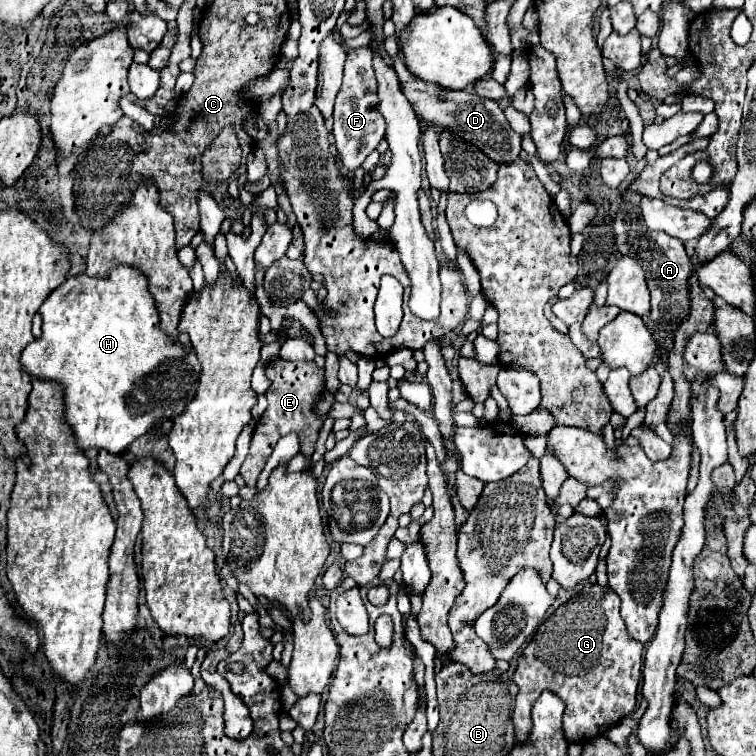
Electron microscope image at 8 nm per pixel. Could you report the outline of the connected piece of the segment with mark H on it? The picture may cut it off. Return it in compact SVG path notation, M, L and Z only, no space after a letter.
M116 267L108 279L76 275L54 289L40 307L42 337L32 341L20 357L22 371L32 377L44 377L62 385L64 419L72 429L78 449L99 447L120 454L134 439L148 433L160 419L172 419L182 413L186 399L194 397L198 383L198 361L194 351L186 353L180 343L168 339L158 327L158 311L148 293L142 273L132 267Z

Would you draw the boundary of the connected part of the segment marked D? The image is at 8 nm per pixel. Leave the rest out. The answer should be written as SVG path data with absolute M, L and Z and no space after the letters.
M400 55L394 61L394 69L398 73L402 91L404 91L406 99L410 101L418 119L430 119L430 123L434 123L434 127L438 127L438 131L444 131L444 129L454 131L464 141L486 151L486 155L490 159L494 159L496 163L506 163L506 161L512 161L520 155L520 151L522 151L520 135L516 135L512 131L512 127L508 125L498 101L484 99L472 91L446 91L446 87L430 85L422 79L414 77L404 67L404 59Z

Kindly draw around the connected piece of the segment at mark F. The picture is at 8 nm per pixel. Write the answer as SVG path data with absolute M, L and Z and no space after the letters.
M368 47L352 49L344 65L342 87L336 95L334 129L332 129L336 137L338 157L348 171L356 171L384 137L386 123L376 107L378 107L378 97L376 97L376 77L372 69L372 51Z

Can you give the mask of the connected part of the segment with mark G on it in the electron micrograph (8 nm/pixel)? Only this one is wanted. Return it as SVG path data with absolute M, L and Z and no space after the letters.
M584 583L566 605L560 605L534 633L532 641L526 645L522 655L518 657L518 667L514 673L514 683L518 685L516 707L512 713L516 743L526 743L532 731L530 709L542 691L550 691L558 695L564 705L564 737L572 743L586 743L610 729L610 725L618 723L626 715L630 715L636 707L636 689L640 681L642 667L642 643L634 641L626 635L626 625L620 617L620 599L612 589L602 589L596 583Z

